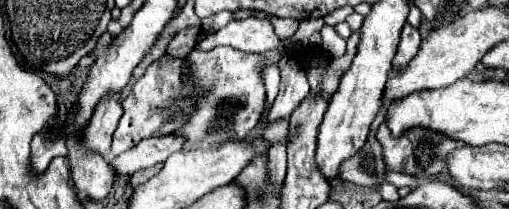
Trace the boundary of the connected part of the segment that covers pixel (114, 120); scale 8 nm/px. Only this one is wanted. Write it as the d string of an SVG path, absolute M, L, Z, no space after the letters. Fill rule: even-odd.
M114 94L114 98L102 98L98 104L98 110L94 110L94 118L88 124L84 142L92 150L104 154L104 158L112 158L110 152L110 142L112 134L118 126L118 120L122 116L122 104L120 104L120 94Z

